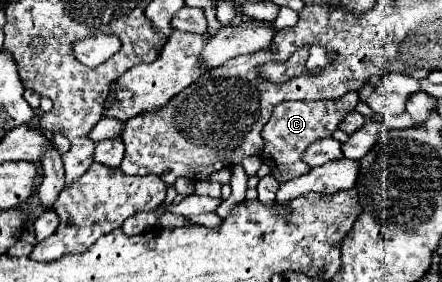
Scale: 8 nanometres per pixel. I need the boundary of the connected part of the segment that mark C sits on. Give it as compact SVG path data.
M353 91L335 101L285 101L285 103L279 103L273 109L267 125L261 131L261 137L265 141L261 158L271 167L271 175L279 183L285 183L293 177L309 173L311 167L303 161L303 153L307 151L307 147L317 139L331 137L333 131L337 131L337 127L345 119L345 115L351 109L355 109L357 103L359 103L359 97Z

